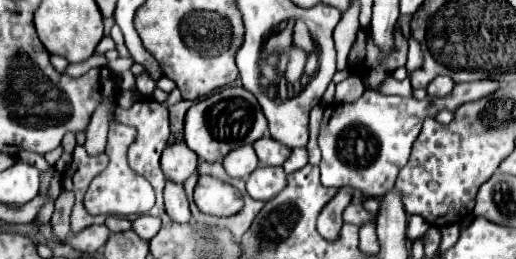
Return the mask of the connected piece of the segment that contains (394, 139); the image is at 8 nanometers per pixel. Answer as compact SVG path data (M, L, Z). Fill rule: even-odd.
M480 80L468 84L456 84L448 96L426 96L424 100L404 98L404 96L384 96L376 90L366 90L356 102L342 104L342 110L328 110L320 124L318 146L322 150L320 160L320 180L324 186L354 186L366 199L363 206L376 214L380 208L380 198L390 186L398 172L406 166L410 148L418 138L424 120L434 118L440 110L456 110L466 102L482 98L482 94L490 94L498 88L494 80ZM340 138L342 138L342 154L340 154ZM376 196L376 198L370 198Z

